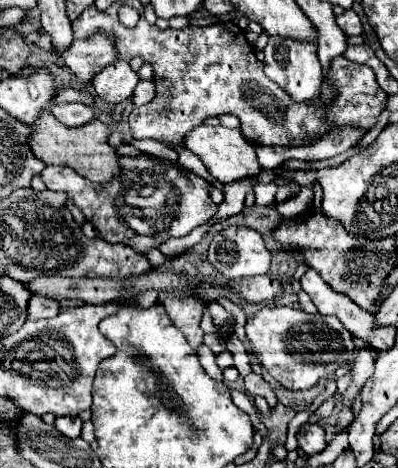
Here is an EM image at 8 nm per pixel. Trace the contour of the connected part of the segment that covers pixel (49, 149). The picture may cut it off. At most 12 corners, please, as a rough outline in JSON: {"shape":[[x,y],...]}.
{"shape":[[51,111],[33,127],[45,165],[71,167],[93,183],[119,175],[111,127],[65,127]]}

